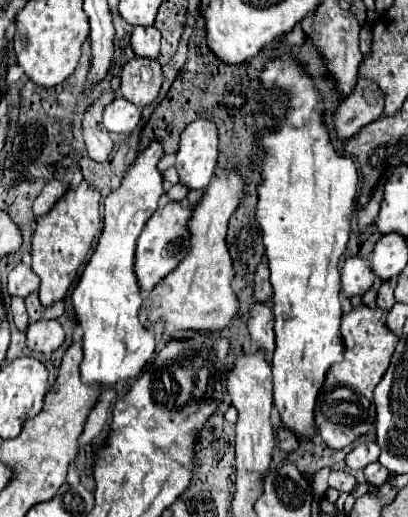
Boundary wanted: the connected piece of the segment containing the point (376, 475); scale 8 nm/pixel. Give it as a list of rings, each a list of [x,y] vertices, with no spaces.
[[[370,463],[364,469],[364,475],[366,475],[366,481],[370,485],[382,485],[388,479],[388,469],[382,469],[380,463]]]

